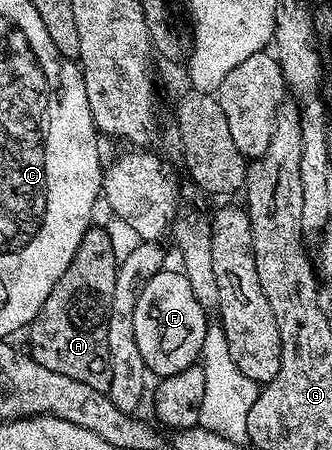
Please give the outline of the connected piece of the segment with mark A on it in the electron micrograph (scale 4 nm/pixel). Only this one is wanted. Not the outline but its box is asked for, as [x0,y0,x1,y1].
[26,224,118,392]

